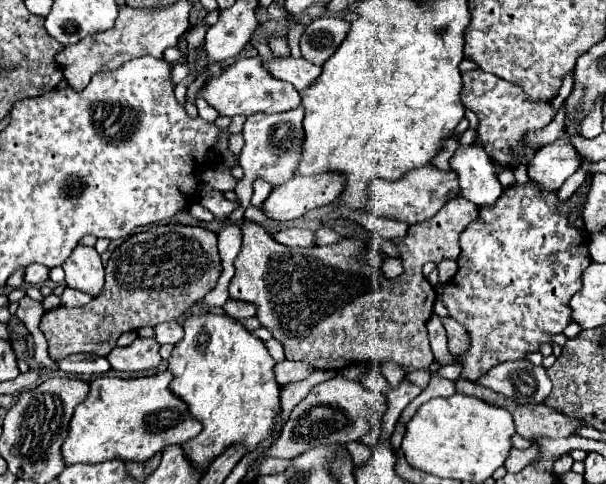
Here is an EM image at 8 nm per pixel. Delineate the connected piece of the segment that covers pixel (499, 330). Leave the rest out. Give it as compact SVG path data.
M530 180L526 186L516 184L508 188L496 206L480 208L478 220L462 232L458 272L440 290L440 300L450 316L470 334L470 350L456 358L456 362L464 366L462 376L466 380L478 380L500 362L522 360L528 352L538 352L542 342L550 342L554 334L562 334L572 322L568 302L582 288L582 272L590 264L586 234L568 226L568 212L578 202L584 202L584 198L572 196L562 204L556 192L540 192Z

